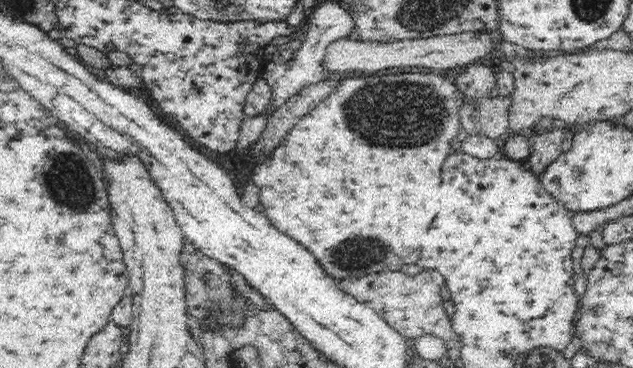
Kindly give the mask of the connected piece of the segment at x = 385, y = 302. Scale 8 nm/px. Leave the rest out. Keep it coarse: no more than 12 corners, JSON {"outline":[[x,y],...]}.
{"outline":[[434,269],[384,270],[339,282],[394,333],[452,331]]}

